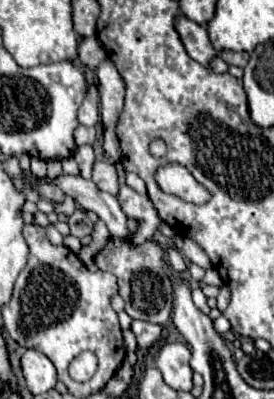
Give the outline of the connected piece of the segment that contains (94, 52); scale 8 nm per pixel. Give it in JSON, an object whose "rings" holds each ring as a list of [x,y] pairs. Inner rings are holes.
{"rings":[[[90,36],[90,38],[84,38],[78,46],[78,60],[88,66],[88,68],[96,68],[102,60],[106,58],[106,50],[102,48],[100,40],[96,36]]]}

